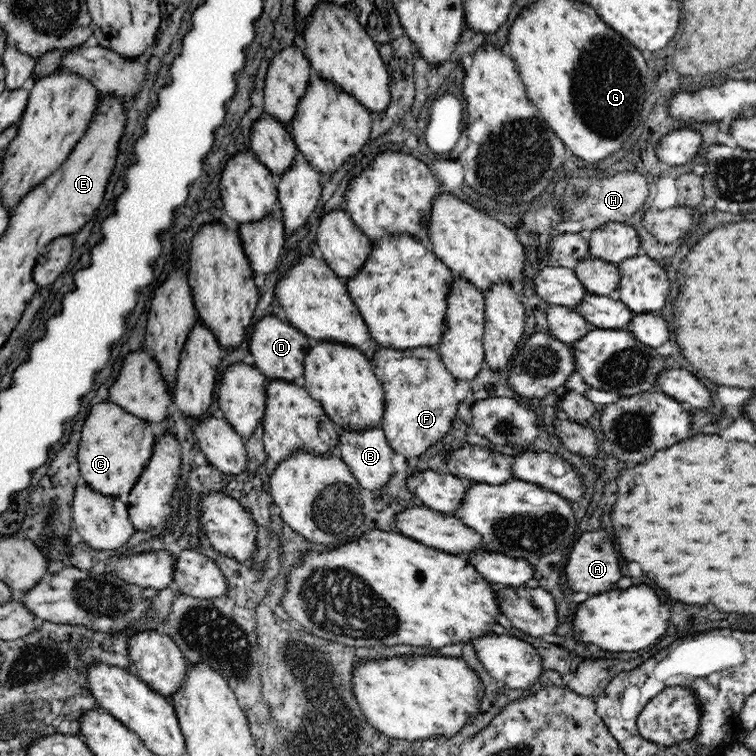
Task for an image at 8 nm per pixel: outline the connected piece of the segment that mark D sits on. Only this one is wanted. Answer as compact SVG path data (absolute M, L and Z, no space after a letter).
M276 315L265 316L262 320L258 320L252 332L252 338L250 338L249 352L254 355L256 360L255 368L258 368L260 372L264 373L268 381L282 379L282 381L288 381L288 383L294 383L297 377L304 374L304 362L307 352L312 348L312 340L308 338L302 331L298 330L294 325L290 323L284 323Z

